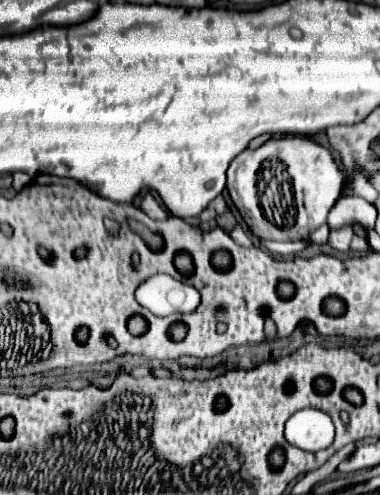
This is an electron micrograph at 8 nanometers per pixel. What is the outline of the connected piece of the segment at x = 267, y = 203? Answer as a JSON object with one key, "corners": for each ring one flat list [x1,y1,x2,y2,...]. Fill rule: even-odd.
{"corners":[[275,137,255,151,243,151,227,171,227,189,255,235,273,241,299,241,327,221,327,213,341,195,343,173,337,169,331,151,307,137],[265,161,281,161,279,189,259,189]]}

